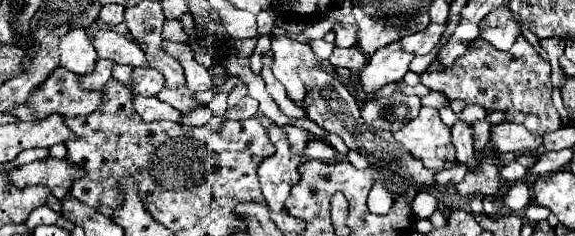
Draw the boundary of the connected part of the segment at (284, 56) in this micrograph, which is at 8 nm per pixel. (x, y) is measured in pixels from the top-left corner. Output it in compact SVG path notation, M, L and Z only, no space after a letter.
M271 35L271 51L273 51L273 67L271 67L273 75L283 83L287 95L295 103L301 103L301 99L305 97L305 87L297 77L295 69L301 65L309 67L319 65L319 59L315 57L309 45L283 35Z

